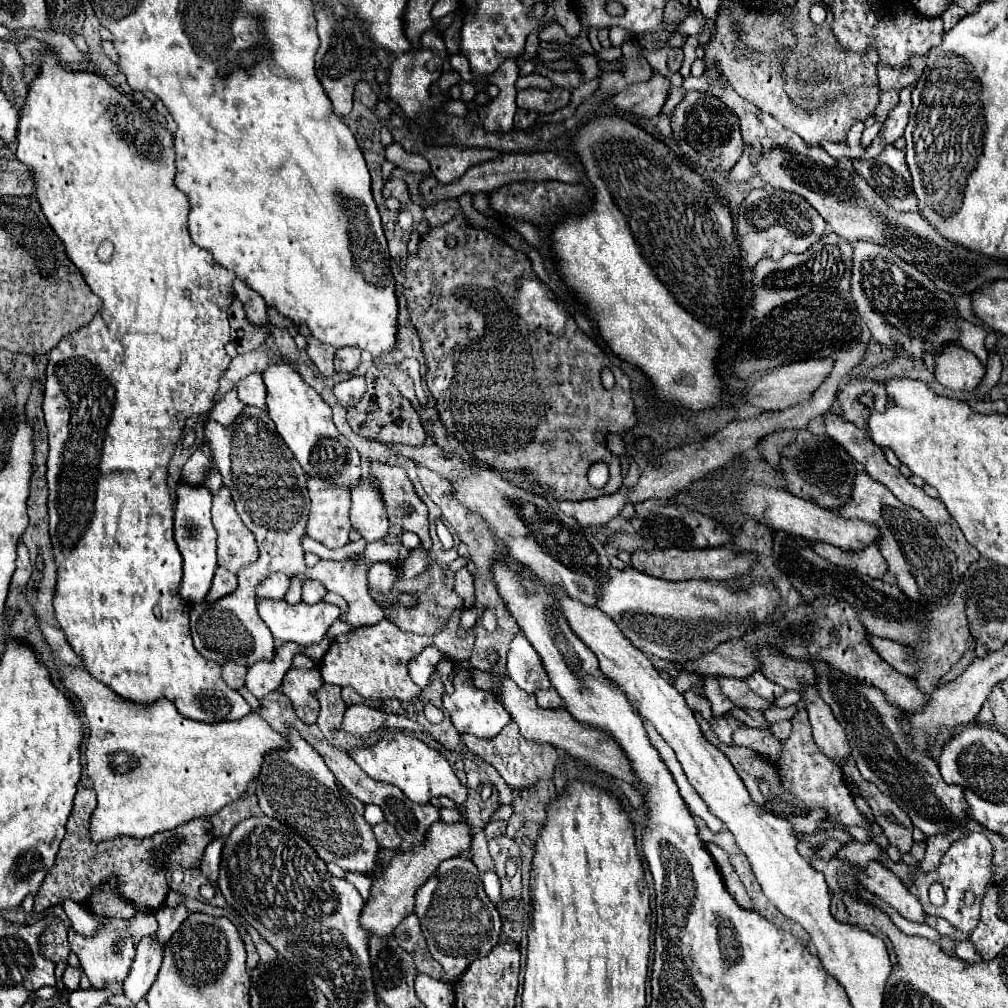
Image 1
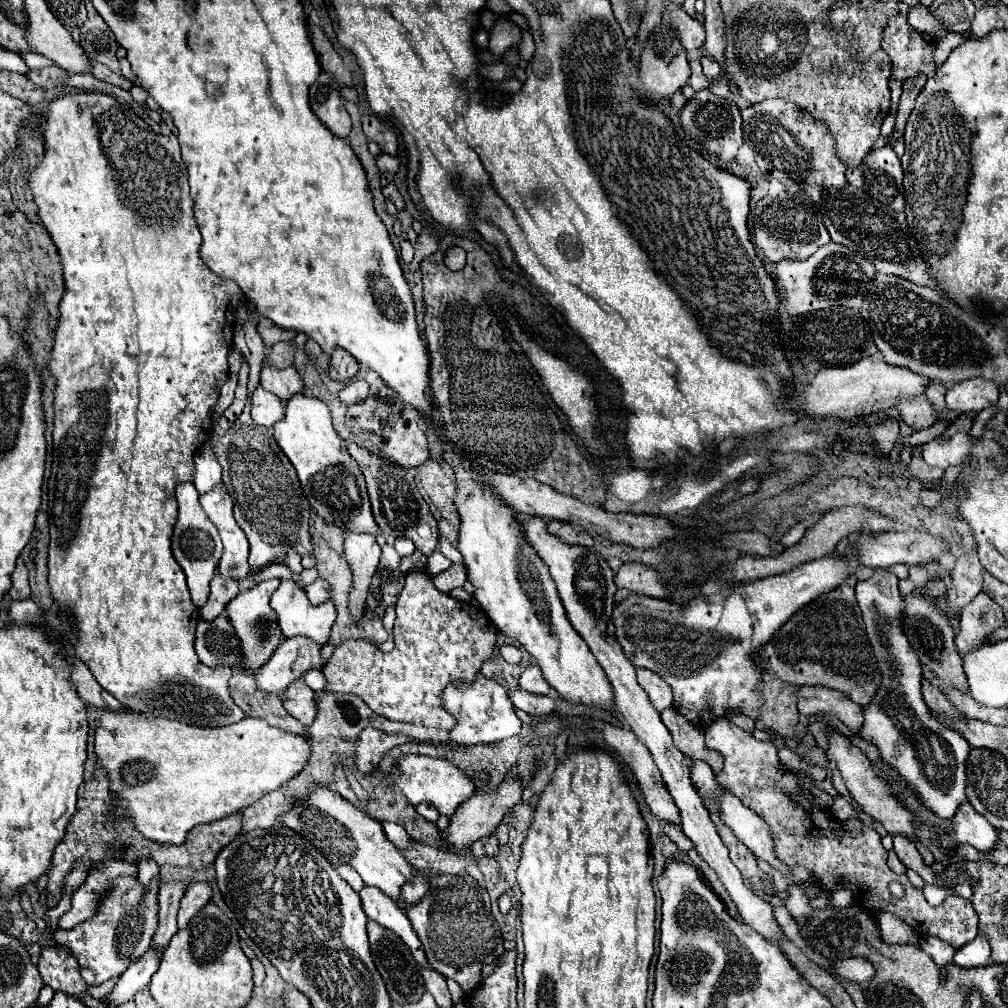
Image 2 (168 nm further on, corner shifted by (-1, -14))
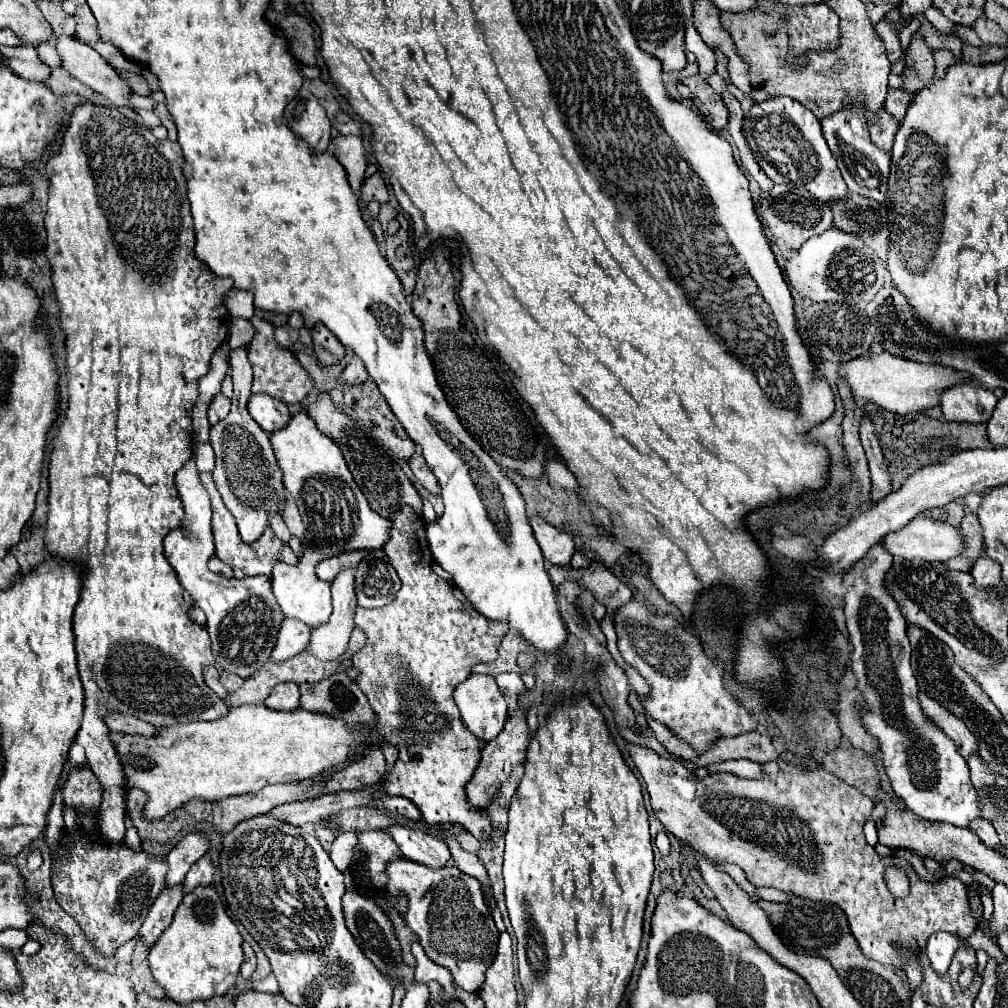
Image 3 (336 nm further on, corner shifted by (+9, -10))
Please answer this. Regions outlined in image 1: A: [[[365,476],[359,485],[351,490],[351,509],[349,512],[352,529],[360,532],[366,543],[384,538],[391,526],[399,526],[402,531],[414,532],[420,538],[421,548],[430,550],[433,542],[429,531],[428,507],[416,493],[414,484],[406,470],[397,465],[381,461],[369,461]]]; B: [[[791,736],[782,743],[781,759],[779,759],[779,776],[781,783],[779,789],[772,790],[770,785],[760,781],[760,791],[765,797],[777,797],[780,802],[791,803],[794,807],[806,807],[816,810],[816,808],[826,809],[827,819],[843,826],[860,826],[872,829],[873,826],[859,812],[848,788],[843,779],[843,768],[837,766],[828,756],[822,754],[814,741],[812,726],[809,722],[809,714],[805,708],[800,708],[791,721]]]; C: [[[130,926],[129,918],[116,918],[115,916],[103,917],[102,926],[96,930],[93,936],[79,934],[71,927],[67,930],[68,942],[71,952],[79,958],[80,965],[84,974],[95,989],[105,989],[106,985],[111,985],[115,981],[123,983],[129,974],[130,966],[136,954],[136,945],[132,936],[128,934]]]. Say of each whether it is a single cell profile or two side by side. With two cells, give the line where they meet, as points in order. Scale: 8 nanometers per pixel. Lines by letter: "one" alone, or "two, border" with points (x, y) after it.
A: two, border (365, 475), (376, 484), (387, 520), (391, 525)
B: one
C: one

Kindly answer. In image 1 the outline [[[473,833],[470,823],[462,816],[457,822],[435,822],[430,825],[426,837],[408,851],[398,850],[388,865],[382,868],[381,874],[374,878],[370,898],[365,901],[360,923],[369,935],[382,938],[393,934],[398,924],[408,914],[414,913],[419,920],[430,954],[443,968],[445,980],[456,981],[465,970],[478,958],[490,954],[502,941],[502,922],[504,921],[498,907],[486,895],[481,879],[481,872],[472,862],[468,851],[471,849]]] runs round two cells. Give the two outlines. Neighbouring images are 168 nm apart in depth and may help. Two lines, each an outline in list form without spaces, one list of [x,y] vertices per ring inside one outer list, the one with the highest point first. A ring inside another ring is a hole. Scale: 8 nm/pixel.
[[[464,816],[453,823],[439,821],[430,825],[426,837],[409,848],[408,851],[398,850],[394,853],[394,857],[390,859],[388,865],[382,868],[381,874],[374,878],[370,898],[365,901],[365,908],[363,908],[361,914],[362,928],[369,935],[377,935],[382,938],[393,934],[402,919],[413,913],[415,893],[419,890],[419,887],[429,881],[430,875],[444,860],[468,854],[473,840],[472,835],[470,823]]]
[[[468,854],[454,856],[440,863],[429,881],[415,893],[413,913],[419,920],[428,950],[442,965],[447,981],[456,981],[472,962],[490,954],[503,938],[504,918],[486,895],[481,875]]]

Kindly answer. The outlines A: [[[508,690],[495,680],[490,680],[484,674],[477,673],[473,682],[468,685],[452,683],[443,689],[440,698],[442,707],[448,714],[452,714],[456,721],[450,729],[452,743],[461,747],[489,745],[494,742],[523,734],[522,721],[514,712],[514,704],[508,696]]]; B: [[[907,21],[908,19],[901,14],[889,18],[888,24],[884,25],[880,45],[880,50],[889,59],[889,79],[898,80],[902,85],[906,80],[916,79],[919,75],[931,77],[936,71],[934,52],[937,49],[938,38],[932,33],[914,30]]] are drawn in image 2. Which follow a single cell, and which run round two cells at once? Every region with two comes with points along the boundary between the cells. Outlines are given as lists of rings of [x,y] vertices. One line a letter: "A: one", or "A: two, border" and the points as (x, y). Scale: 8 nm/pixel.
A: one
B: one

